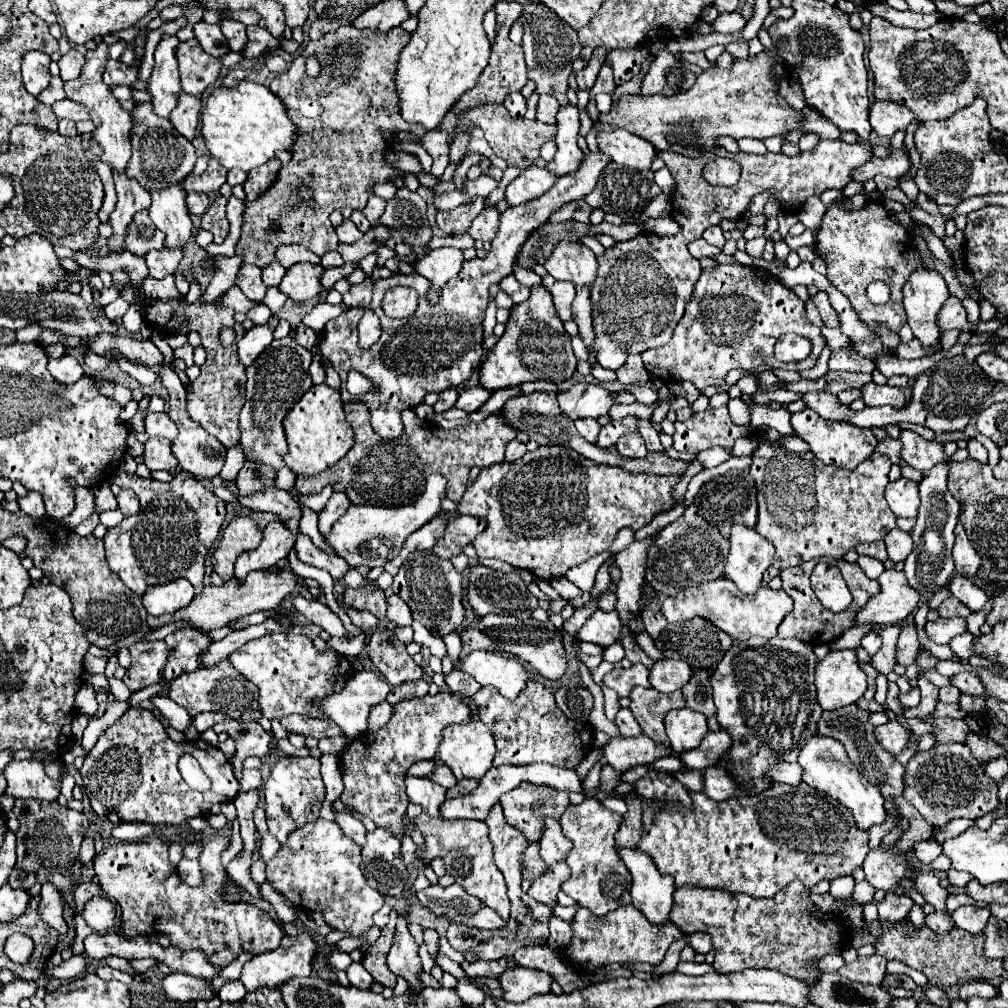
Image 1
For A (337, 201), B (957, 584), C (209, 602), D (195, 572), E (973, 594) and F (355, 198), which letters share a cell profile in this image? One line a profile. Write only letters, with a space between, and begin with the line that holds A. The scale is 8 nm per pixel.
A F
B E
C
D

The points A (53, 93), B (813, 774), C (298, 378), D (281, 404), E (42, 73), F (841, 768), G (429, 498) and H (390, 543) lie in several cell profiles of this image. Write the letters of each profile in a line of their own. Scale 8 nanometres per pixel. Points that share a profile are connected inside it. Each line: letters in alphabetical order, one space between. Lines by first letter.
A
B F
C D
E
G H

